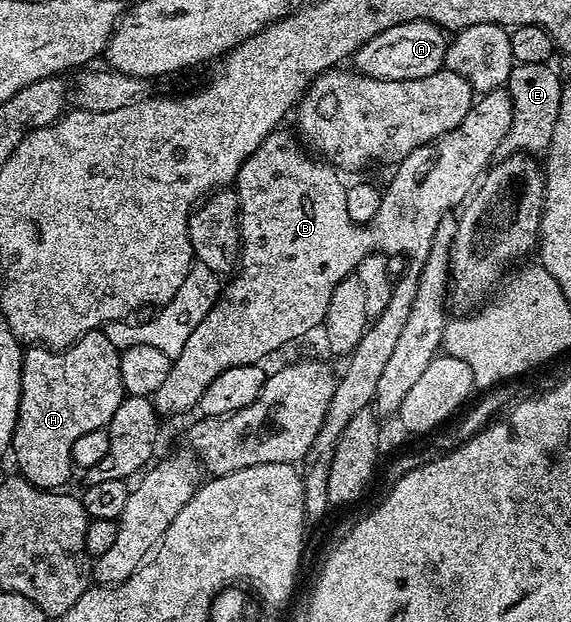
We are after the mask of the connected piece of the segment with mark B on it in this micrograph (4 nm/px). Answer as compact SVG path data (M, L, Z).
M499 89L485 92L471 107L464 121L456 125L456 129L444 133L444 137L428 145L417 147L393 168L394 176L391 177L390 184L384 187L380 209L376 217L365 225L354 223L350 219L346 204L347 184L338 180L339 172L321 158L313 154L305 155L298 148L299 140L293 134L290 136L283 129L271 131L238 170L236 190L242 250L236 270L229 280L231 283L221 288L217 301L210 306L200 325L192 329L188 341L184 341L182 352L173 356L168 377L164 377L164 381L160 381L160 385L154 390L154 410L162 417L182 415L190 410L193 412L204 389L208 389L208 385L212 385L212 381L216 381L220 373L240 365L261 364L265 355L270 355L273 351L280 350L285 343L308 334L317 323L319 326L326 318L328 301L336 285L355 274L364 257L375 253L385 253L387 256L404 255L409 266L421 269L432 249L432 237L440 221L455 210L454 206L457 208L467 202L468 196L491 166L512 125L512 119L513 101L509 91Z

